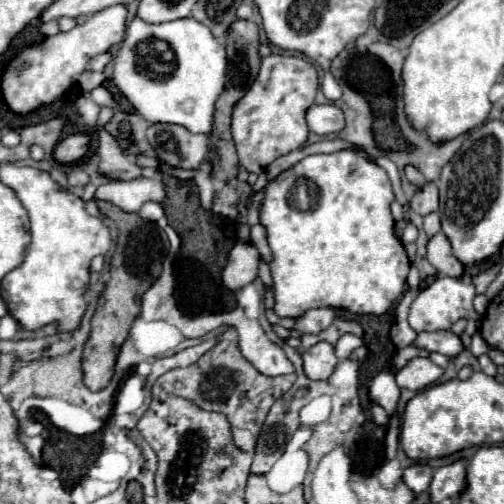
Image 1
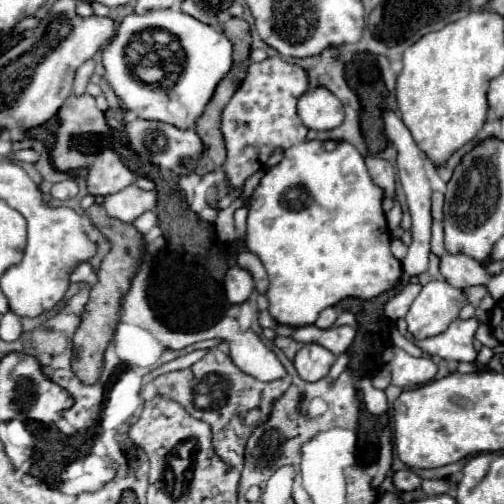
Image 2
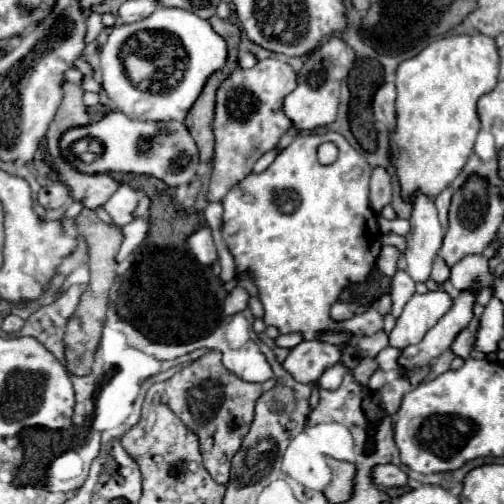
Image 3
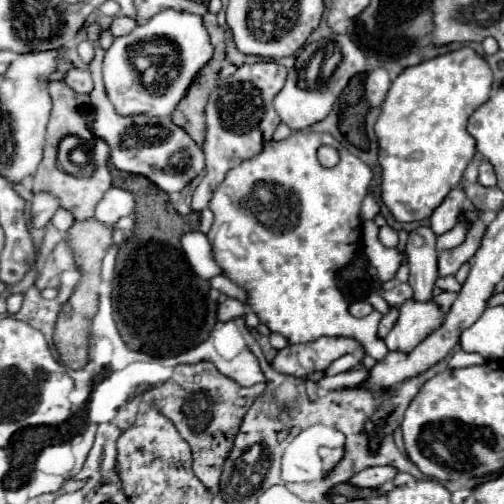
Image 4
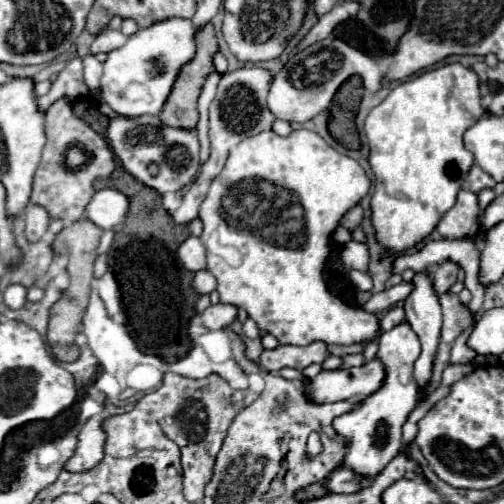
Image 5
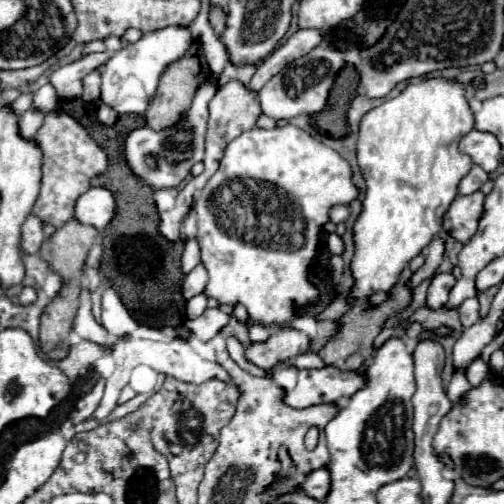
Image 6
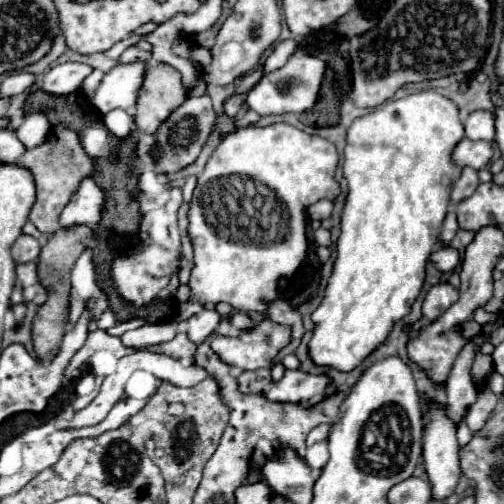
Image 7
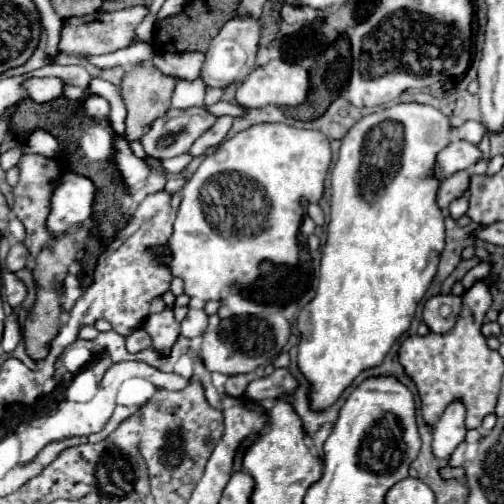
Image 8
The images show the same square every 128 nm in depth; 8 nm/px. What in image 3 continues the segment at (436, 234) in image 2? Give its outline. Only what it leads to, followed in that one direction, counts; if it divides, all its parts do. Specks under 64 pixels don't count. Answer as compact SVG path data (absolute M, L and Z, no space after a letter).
M436 256L434 268L432 268L432 278L434 278L438 284L442 284L442 282L448 278L448 274L450 274L450 268L444 264L444 258L442 258L442 256Z

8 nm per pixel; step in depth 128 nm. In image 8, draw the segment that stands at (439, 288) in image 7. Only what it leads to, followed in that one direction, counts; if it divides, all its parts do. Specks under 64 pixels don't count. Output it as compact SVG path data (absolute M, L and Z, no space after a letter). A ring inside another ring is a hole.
M438 294L432 296L424 306L424 322L432 332L446 332L454 326L454 320L462 308L462 298L454 294ZM444 306L448 306L450 314L444 316Z

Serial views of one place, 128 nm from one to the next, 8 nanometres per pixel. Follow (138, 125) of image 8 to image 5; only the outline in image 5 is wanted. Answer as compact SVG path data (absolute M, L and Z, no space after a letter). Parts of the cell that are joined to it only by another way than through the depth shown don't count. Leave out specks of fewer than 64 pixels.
M208 22L204 28L198 30L196 34L196 56L180 70L180 76L172 88L172 94L168 98L168 102L164 104L164 110L160 114L160 120L166 124L166 126L174 126L174 128L184 128L184 130L194 130L196 124L198 124L198 96L200 96L200 90L206 82L206 78L214 72L214 54L218 52L218 40L216 40L216 32L214 32L214 26Z

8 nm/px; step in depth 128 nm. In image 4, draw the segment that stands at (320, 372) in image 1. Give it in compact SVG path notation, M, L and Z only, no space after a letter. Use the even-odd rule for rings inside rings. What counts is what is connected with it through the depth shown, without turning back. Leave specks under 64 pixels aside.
M390 308L390 312L382 318L382 326L380 326L380 330L378 330L378 336L380 336L380 338L386 338L386 334L392 330L392 326L394 326L394 322L396 322L396 316L398 316L398 308ZM320 338L316 342L292 344L278 350L272 366L282 374L306 378L312 372L326 370L336 358L358 348L362 348L362 344L354 338Z

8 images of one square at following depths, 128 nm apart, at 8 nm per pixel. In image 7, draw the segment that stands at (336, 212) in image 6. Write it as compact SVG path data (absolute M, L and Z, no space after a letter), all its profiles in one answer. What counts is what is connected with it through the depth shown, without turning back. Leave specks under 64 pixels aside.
M320 200L320 202L316 202L310 210L308 210L308 214L310 214L310 218L312 220L326 220L326 218L330 218L332 216L332 210L334 210L334 202L332 200Z

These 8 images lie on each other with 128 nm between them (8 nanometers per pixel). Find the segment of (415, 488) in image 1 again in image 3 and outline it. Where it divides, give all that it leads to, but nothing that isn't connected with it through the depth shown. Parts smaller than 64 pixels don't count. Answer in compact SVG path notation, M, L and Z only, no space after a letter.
M382 464L374 468L372 474L374 482L384 488L396 488L396 486L408 486L408 476L394 464Z

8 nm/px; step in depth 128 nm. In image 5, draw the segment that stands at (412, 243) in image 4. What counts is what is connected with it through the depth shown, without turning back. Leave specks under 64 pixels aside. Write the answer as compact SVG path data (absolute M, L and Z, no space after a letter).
M416 272L412 278L412 292L404 300L406 320L410 322L412 330L418 334L422 342L422 352L414 366L414 376L420 386L430 380L432 374L432 360L438 348L440 326L442 326L442 310L438 296L432 288L432 280L426 272Z

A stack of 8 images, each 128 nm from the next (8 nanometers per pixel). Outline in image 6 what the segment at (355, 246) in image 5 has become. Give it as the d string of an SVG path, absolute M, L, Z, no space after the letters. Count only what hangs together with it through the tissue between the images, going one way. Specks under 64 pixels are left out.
M328 234L326 244L328 244L328 250L330 250L332 254L338 254L338 256L344 254L344 240L342 240L338 234Z

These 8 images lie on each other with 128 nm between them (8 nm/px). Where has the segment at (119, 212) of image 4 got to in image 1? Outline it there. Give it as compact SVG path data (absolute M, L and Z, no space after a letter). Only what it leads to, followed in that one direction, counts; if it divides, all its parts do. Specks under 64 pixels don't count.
M128 180L128 182L112 182L98 186L96 200L108 200L120 206L126 212L138 212L140 206L148 200L162 202L166 198L166 190L162 180Z

